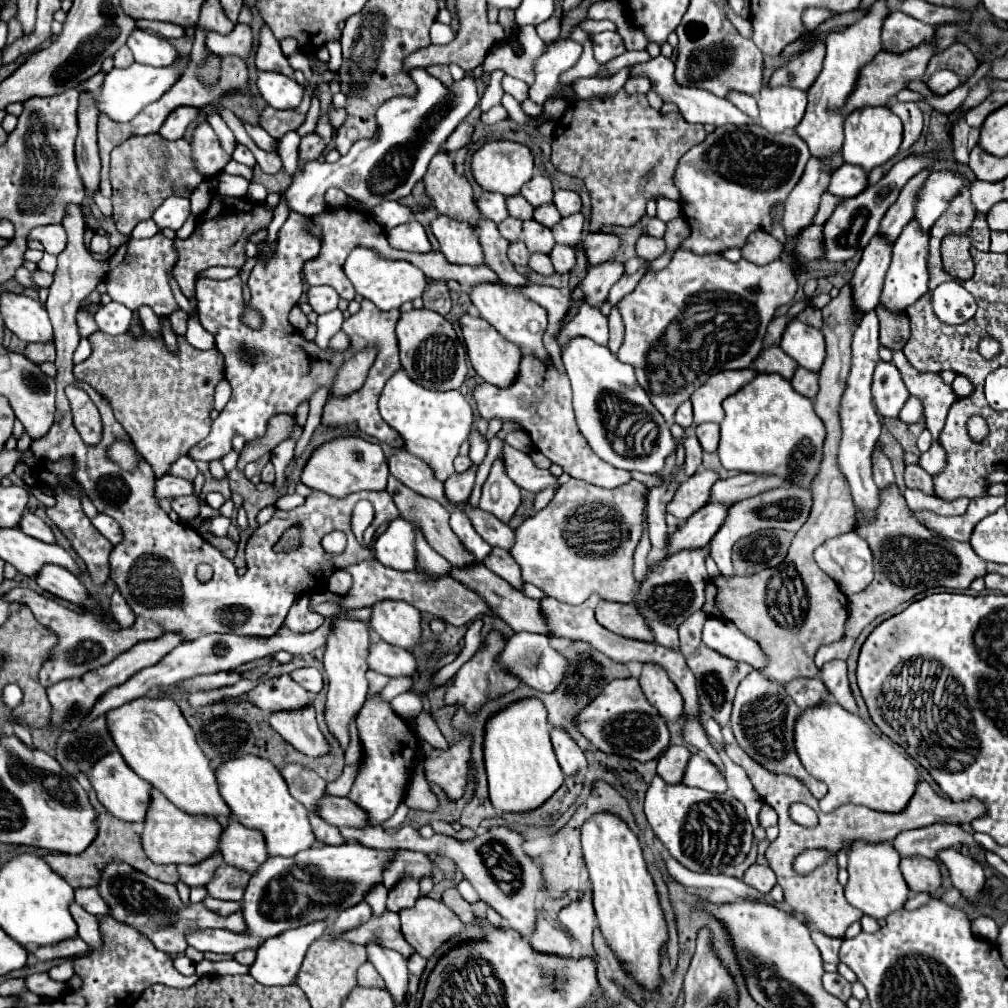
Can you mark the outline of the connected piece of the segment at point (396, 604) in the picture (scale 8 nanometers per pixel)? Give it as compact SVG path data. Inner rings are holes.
M385 600L373 606L371 628L393 646L413 650L421 644L421 612L407 602Z

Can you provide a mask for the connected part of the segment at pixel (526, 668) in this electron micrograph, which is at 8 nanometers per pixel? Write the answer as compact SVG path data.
M517 632L507 640L505 650L499 656L499 662L513 674L517 674L523 682L529 686L543 690L543 692L553 692L567 668L567 660L549 644L549 638L543 634L531 634L531 632Z

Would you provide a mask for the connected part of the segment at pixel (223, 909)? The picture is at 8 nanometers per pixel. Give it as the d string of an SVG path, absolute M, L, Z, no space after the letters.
M207 896L203 900L203 906L207 906L211 912L215 912L219 916L229 916L239 910L239 902L223 902L223 900L215 900L211 896Z

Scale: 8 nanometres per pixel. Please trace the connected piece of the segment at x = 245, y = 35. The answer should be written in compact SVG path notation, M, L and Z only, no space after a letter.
M235 24L235 28L229 34L207 30L205 44L209 50L221 56L239 56L241 60L247 62L253 48L253 32L249 24Z

